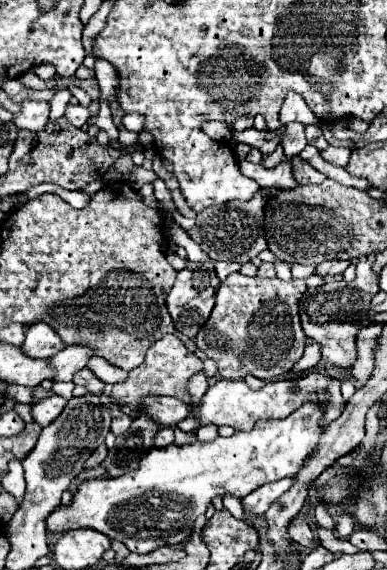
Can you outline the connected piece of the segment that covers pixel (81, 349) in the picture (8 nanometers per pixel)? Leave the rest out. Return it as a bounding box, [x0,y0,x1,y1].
[48,346,94,382]

